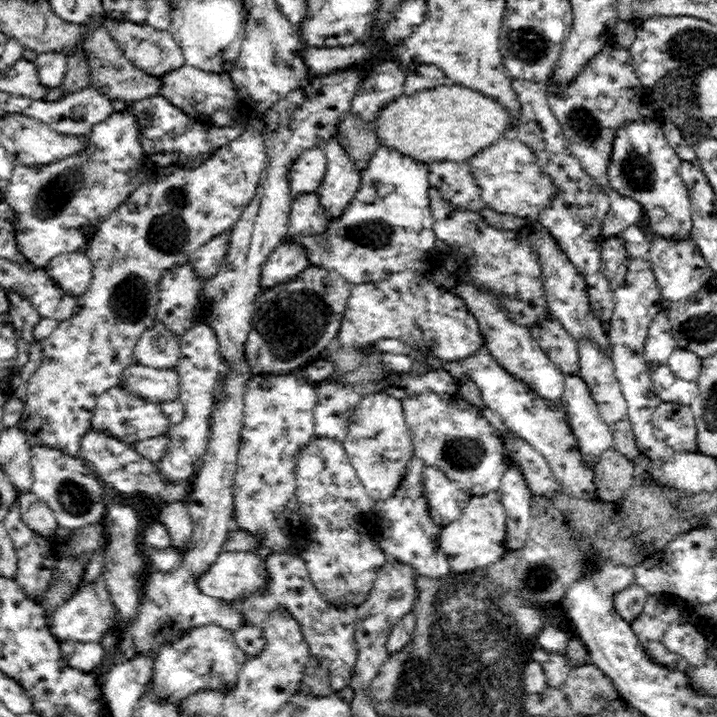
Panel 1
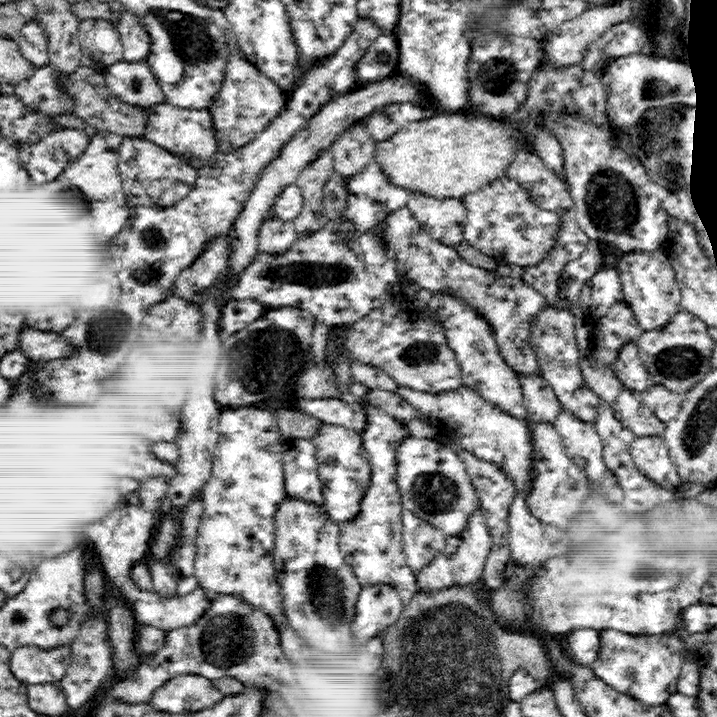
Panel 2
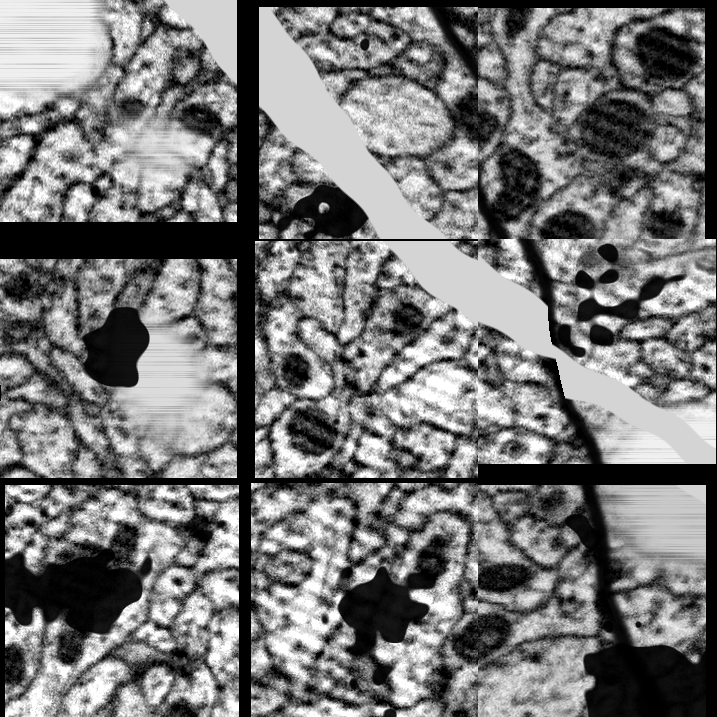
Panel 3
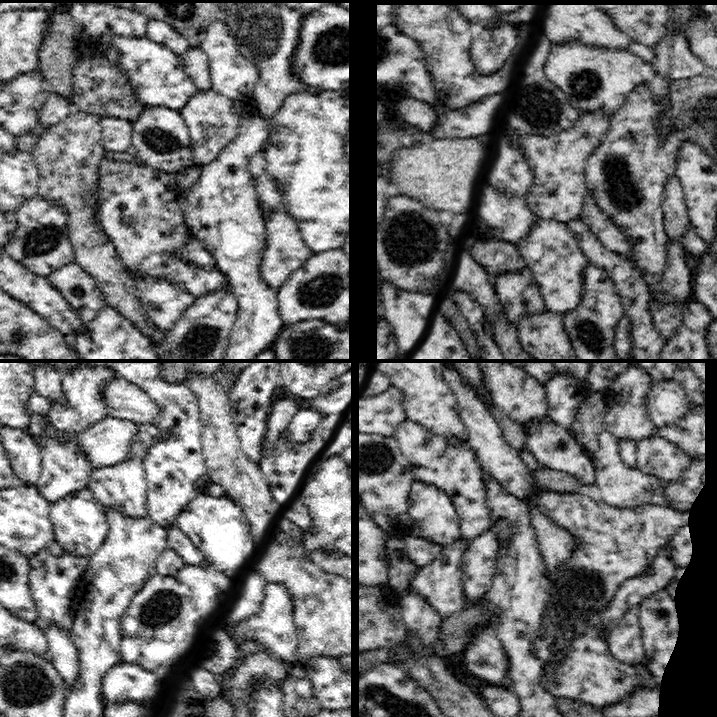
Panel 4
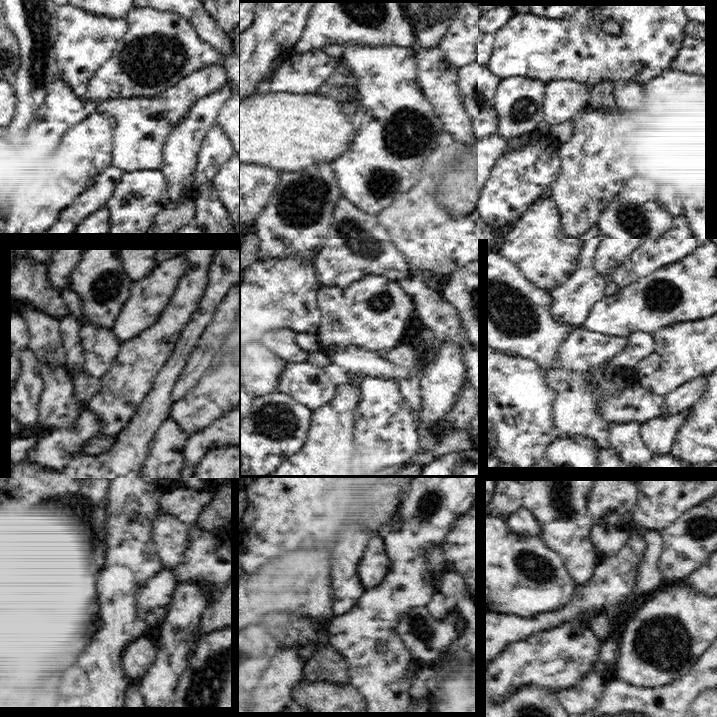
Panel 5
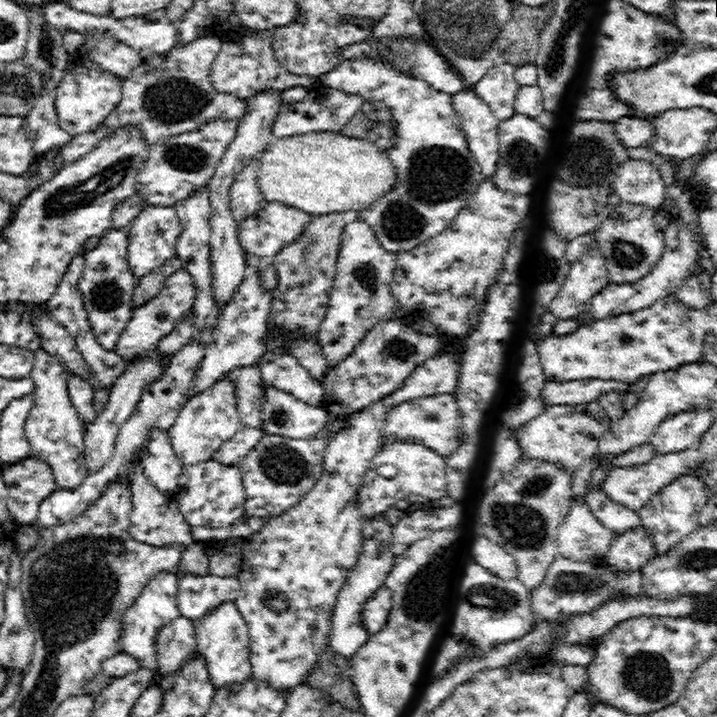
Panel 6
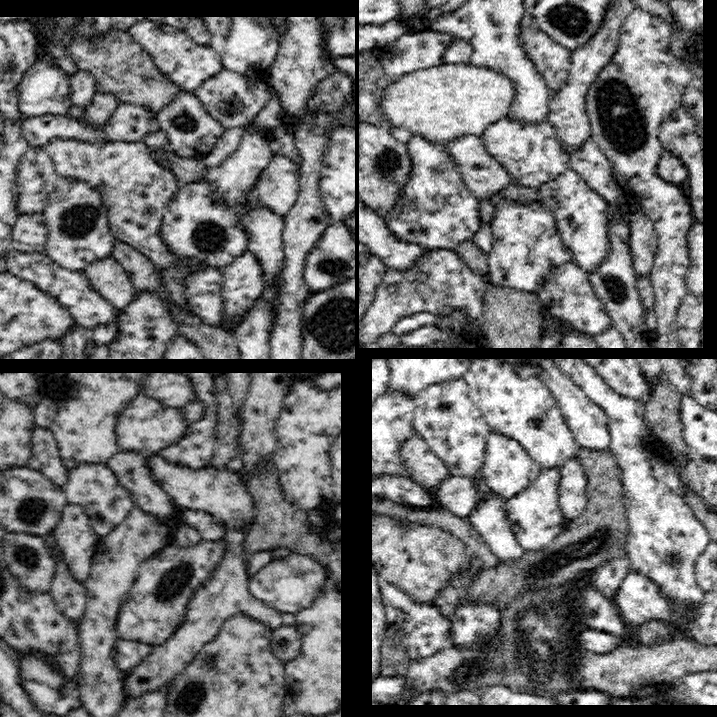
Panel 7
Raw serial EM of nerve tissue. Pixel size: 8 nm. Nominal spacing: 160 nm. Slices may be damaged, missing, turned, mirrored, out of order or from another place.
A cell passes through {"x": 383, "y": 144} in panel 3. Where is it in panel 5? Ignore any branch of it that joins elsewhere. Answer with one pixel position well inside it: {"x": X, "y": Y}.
{"x": 286, "y": 131}

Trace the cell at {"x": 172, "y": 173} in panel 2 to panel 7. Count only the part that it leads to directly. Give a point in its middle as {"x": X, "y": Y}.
{"x": 192, "y": 133}

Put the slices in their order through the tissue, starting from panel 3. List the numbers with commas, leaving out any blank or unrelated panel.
3, 6, 5, 4, 7, 1, 2

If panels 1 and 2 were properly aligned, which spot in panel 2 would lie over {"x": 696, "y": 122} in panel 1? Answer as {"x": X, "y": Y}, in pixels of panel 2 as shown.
{"x": 676, "y": 162}

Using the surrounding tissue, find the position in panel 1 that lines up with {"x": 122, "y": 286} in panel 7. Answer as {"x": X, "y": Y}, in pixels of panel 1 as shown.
{"x": 82, "y": 277}

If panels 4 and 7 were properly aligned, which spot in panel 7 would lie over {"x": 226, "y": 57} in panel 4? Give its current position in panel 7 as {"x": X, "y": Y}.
{"x": 238, "y": 36}

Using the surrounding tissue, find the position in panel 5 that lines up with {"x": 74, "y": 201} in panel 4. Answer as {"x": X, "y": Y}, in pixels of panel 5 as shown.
{"x": 597, "y": 177}

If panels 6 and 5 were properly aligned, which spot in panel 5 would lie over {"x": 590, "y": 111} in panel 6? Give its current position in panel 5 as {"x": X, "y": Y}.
{"x": 600, "y": 82}

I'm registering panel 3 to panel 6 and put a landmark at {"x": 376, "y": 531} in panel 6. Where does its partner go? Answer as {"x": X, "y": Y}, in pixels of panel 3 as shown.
{"x": 390, "y": 501}

